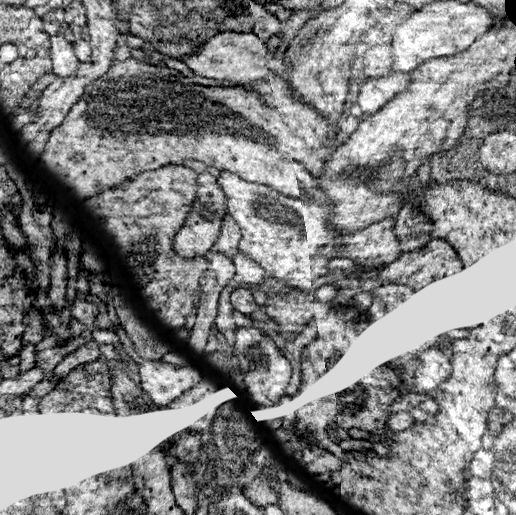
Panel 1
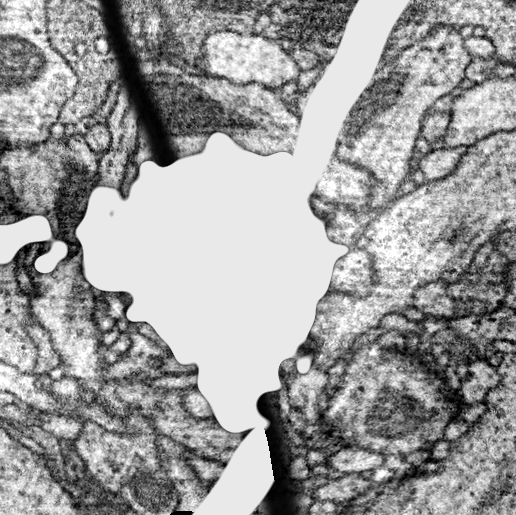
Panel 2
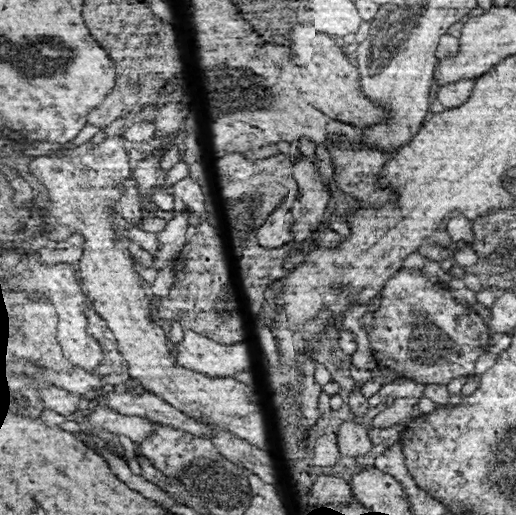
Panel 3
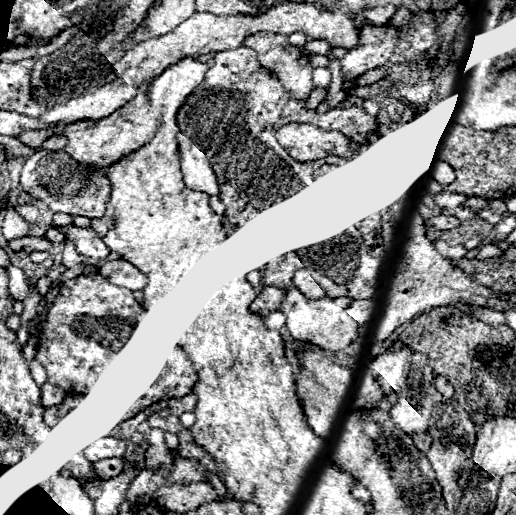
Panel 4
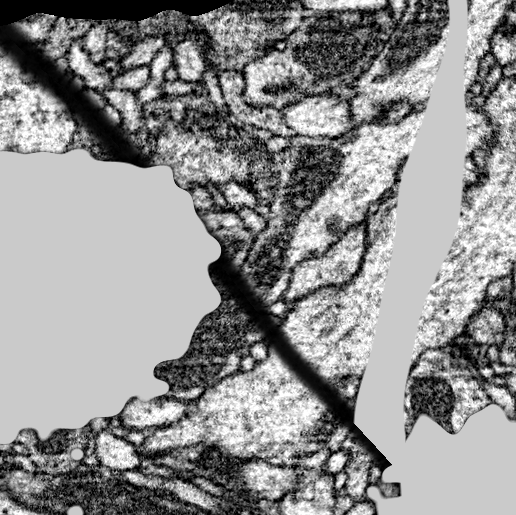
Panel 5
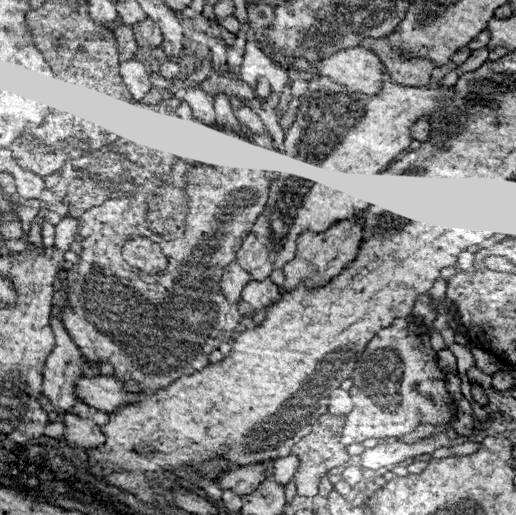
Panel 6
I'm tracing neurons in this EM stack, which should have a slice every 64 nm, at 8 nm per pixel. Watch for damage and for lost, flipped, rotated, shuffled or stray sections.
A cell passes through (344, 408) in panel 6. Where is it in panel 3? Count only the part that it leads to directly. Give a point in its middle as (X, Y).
(348, 341)

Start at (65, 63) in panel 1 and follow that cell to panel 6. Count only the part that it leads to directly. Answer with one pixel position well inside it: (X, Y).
(139, 81)

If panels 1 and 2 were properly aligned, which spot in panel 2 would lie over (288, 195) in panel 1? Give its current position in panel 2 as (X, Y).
(332, 205)

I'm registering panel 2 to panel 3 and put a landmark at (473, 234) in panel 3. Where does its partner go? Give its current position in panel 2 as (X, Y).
(445, 305)

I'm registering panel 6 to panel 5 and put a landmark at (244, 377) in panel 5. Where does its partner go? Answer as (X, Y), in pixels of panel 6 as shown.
(210, 374)

